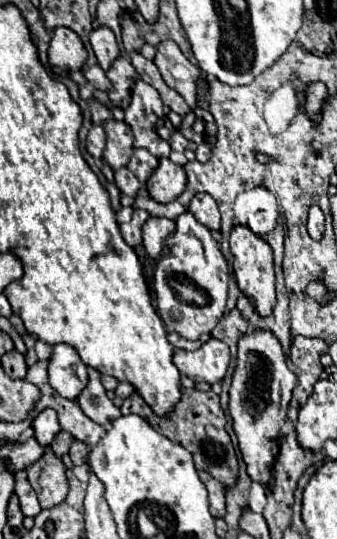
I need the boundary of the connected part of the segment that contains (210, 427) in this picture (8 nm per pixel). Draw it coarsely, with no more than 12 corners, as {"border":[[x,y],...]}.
{"border":[[181,388],[165,416],[137,392],[123,414],[143,416],[181,442],[195,468],[225,488],[237,482],[237,456],[213,390]]}

